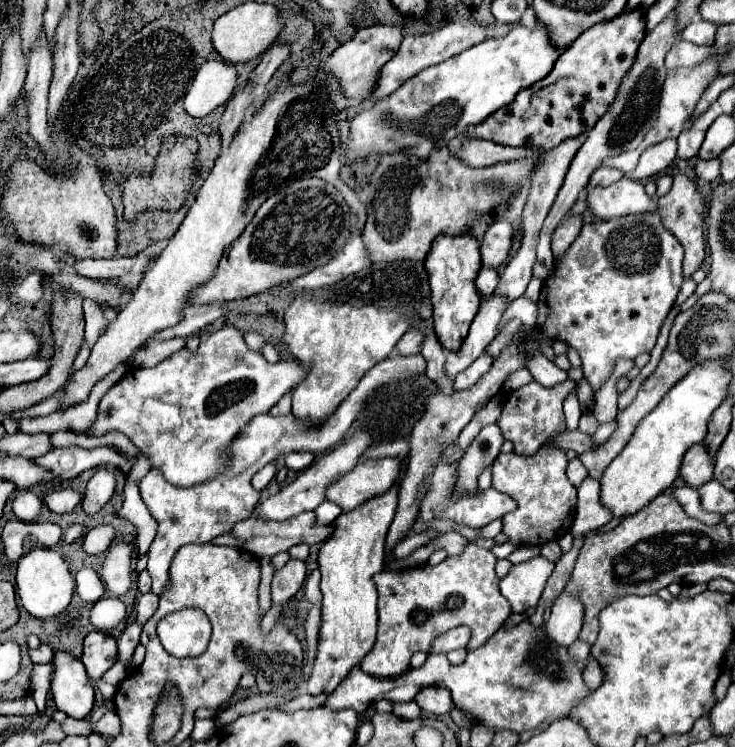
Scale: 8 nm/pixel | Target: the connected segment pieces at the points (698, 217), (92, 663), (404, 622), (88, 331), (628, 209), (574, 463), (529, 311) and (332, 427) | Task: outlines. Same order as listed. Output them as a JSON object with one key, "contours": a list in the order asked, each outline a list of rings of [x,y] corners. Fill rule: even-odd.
{"contours":[[[[675,176],[673,188],[669,194],[659,198],[659,216],[663,220],[663,226],[683,244],[685,248],[685,260],[683,260],[683,276],[691,278],[691,274],[701,266],[705,256],[705,242],[703,242],[703,200],[697,192],[697,186],[687,176]]],[[[93,630],[91,634],[87,634],[85,638],[85,648],[83,648],[83,656],[81,656],[87,674],[91,680],[99,680],[103,676],[103,672],[107,672],[115,660],[117,660],[117,644],[115,638]]],[[[469,542],[461,556],[449,556],[437,566],[423,564],[375,574],[373,580],[379,590],[379,632],[375,648],[361,662],[361,670],[379,678],[401,676],[409,670],[413,652],[425,652],[433,638],[461,624],[469,626],[472,632],[467,651],[485,644],[511,614],[511,604],[499,590],[495,562],[497,558],[489,550]]],[[[83,300],[83,310],[85,310],[85,342],[93,346],[97,338],[105,332],[105,328],[111,324],[111,320],[105,316],[105,310],[93,300]]],[[[621,178],[607,188],[589,190],[587,202],[591,212],[601,220],[621,218],[629,214],[647,214],[657,210],[657,202],[647,196],[645,186],[629,178]]],[[[575,458],[575,460],[571,460],[569,466],[567,466],[567,476],[569,476],[569,480],[571,480],[575,486],[579,486],[579,484],[589,476],[589,472],[587,472],[587,468],[581,464],[581,460]]],[[[525,296],[517,298],[515,302],[509,304],[509,308],[505,310],[503,318],[501,318],[501,324],[497,326],[499,330],[509,322],[509,320],[521,320],[525,326],[535,326],[537,324],[537,304],[527,300]]],[[[421,354],[385,358],[381,364],[373,366],[361,378],[357,388],[343,400],[343,404],[339,404],[337,410],[317,428],[305,428],[305,424],[297,424],[297,418],[293,414],[285,414],[279,418],[269,416],[269,414],[261,414],[261,416],[253,418],[251,424],[247,424],[231,444],[233,458],[231,458],[229,470],[223,472],[219,478],[209,480],[205,484],[191,486],[191,488],[177,488],[161,476],[161,470],[151,468],[139,484],[143,502],[149,506],[153,518],[159,522],[157,536],[149,548],[149,564],[147,564],[147,570],[153,578],[151,592],[161,596],[161,592],[165,592],[165,588],[169,586],[169,566],[171,566],[175,552],[181,546],[211,542],[213,538],[217,538],[221,534],[229,534],[237,520],[245,520],[251,516],[253,508],[259,504],[259,498],[261,498],[261,492],[257,492],[251,486],[251,478],[265,464],[277,460],[285,452],[295,452],[293,448],[309,448],[305,452],[331,450],[333,446],[337,446],[343,440],[345,432],[359,418],[359,414],[367,408],[367,402],[371,398],[391,392],[399,382],[405,382],[407,378],[417,376],[417,374],[425,374],[425,358]]]]}

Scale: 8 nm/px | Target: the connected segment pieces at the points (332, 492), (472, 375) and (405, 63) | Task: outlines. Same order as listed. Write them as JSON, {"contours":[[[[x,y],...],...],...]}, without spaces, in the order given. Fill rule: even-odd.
{"contours":[[[[379,458],[357,464],[349,474],[327,488],[327,500],[351,512],[367,500],[385,494],[397,482],[401,470],[401,458]]],[[[481,354],[465,372],[461,372],[457,378],[455,378],[455,388],[457,390],[465,390],[465,388],[471,388],[473,384],[477,384],[477,380],[489,372],[493,364],[493,358],[487,356],[487,354]]],[[[451,22],[431,34],[421,34],[421,36],[407,36],[403,38],[399,50],[395,52],[395,56],[379,70],[379,78],[377,78],[377,84],[373,86],[373,100],[379,100],[383,96],[389,96],[393,94],[407,78],[415,76],[417,72],[421,72],[423,68],[427,66],[433,66],[433,64],[439,64],[459,52],[463,52],[465,48],[471,48],[475,46],[477,42],[485,40],[491,36],[491,26],[485,26],[485,24],[469,24],[469,26],[463,26],[459,22]]]]}

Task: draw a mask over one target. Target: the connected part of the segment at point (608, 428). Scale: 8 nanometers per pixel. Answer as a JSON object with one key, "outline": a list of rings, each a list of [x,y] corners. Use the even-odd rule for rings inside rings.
{"outline":[[[609,422],[609,424],[601,424],[597,430],[595,430],[595,434],[591,436],[591,440],[593,440],[593,444],[603,444],[613,432],[615,432],[615,428],[617,428],[617,422]]]}

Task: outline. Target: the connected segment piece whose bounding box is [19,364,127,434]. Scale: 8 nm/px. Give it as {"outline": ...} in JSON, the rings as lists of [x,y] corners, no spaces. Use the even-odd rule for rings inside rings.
{"outline":[[[121,364],[119,368],[115,368],[109,376],[105,376],[101,382],[97,382],[89,394],[89,398],[83,404],[65,408],[61,412],[53,412],[49,416],[41,416],[41,418],[23,418],[19,420],[19,430],[21,432],[29,432],[29,434],[37,434],[37,432],[59,432],[59,430],[71,430],[71,432],[87,432],[91,428],[91,424],[97,418],[97,408],[101,398],[125,376],[127,366]]]}

